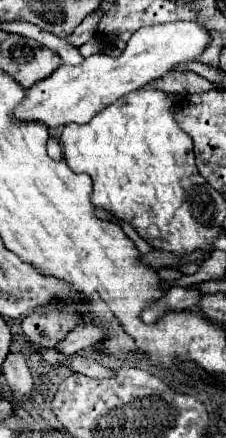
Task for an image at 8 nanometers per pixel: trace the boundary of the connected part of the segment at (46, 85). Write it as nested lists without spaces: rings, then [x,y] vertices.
[[[166,22],[144,26],[132,34],[126,48],[120,56],[110,54],[92,54],[84,58],[78,66],[62,64],[48,78],[36,82],[36,86],[28,88],[24,102],[16,106],[16,118],[32,118],[44,122],[48,128],[64,126],[68,122],[84,124],[94,114],[116,102],[122,94],[128,94],[136,88],[142,88],[168,72],[172,72],[178,64],[198,60],[204,50],[210,46],[210,30],[206,30],[200,22]]]

